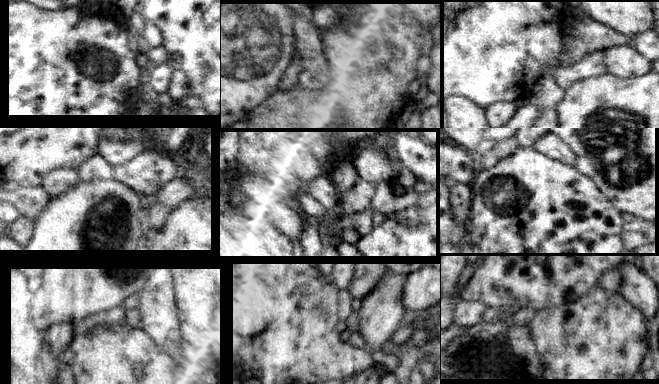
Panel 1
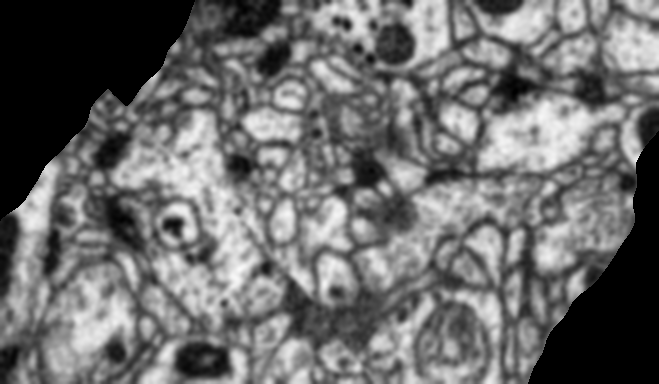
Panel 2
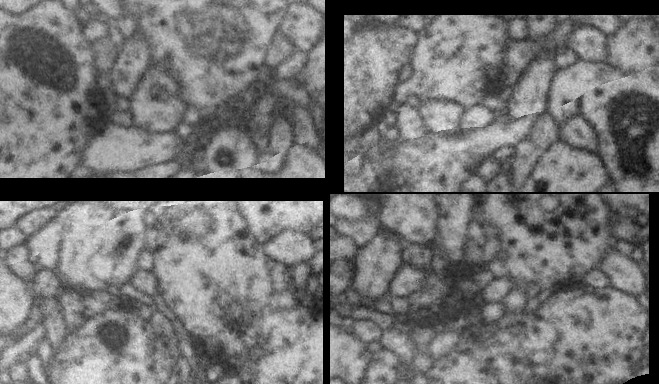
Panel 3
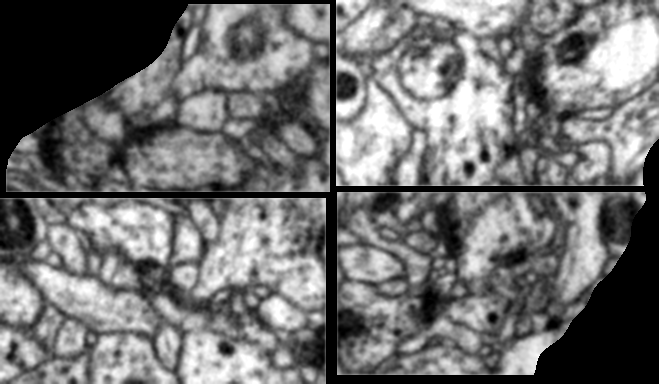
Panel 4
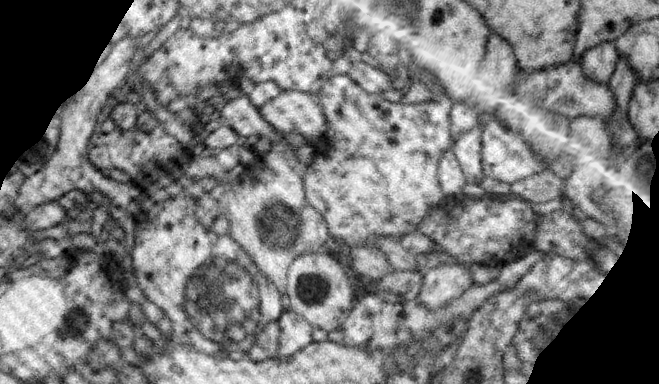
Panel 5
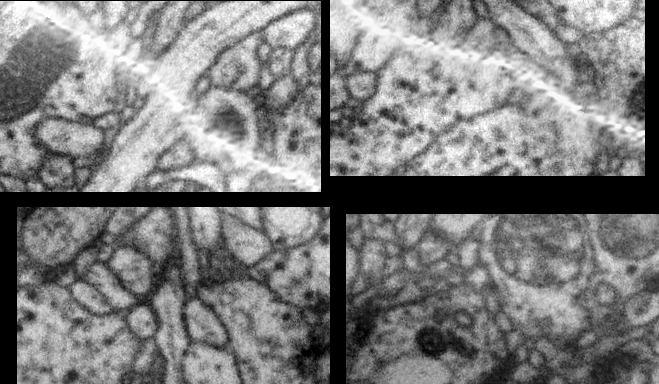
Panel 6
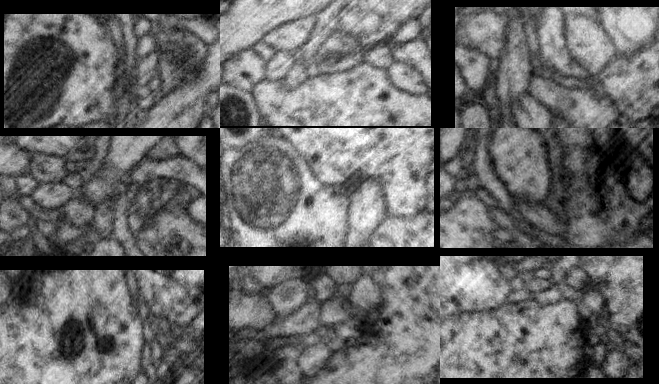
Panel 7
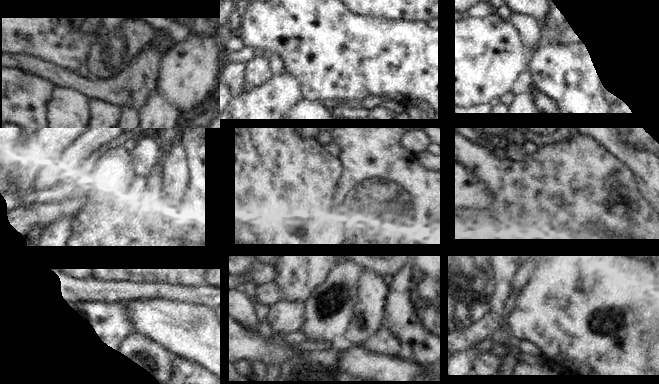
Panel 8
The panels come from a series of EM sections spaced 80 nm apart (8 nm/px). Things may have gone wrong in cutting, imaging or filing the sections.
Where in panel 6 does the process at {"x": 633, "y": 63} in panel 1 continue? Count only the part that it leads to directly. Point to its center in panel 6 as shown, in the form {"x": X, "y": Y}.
{"x": 250, "y": 246}

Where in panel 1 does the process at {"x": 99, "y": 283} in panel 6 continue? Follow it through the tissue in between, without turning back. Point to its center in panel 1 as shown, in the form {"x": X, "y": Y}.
{"x": 468, "y": 124}

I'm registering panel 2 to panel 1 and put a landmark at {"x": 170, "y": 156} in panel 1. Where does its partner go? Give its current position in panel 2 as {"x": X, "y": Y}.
{"x": 286, "y": 327}

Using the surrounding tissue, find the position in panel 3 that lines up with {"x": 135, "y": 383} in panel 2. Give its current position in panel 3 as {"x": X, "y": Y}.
{"x": 87, "y": 306}

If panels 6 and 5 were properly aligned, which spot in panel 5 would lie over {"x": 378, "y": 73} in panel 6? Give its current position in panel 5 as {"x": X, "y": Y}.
{"x": 281, "y": 93}

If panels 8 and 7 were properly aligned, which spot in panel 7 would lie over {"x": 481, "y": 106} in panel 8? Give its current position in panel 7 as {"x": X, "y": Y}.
{"x": 314, "y": 366}

